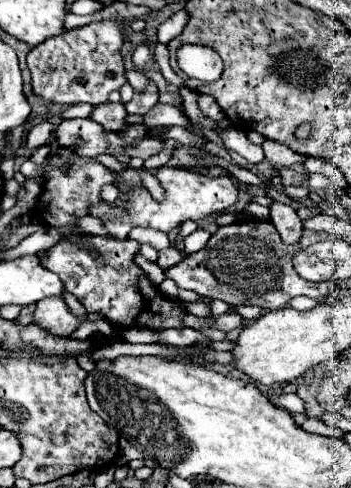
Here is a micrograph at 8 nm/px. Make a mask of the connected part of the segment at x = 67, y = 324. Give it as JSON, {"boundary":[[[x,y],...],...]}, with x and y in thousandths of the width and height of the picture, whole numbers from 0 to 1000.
{"boundary":[[[123,611],[105,619],[100,631],[100,664],[123,668],[134,680],[162,684],[162,689],[197,689],[214,680],[236,660],[276,660],[285,645],[276,641],[248,643],[248,648],[214,648],[197,627],[185,623],[179,611]]]}

